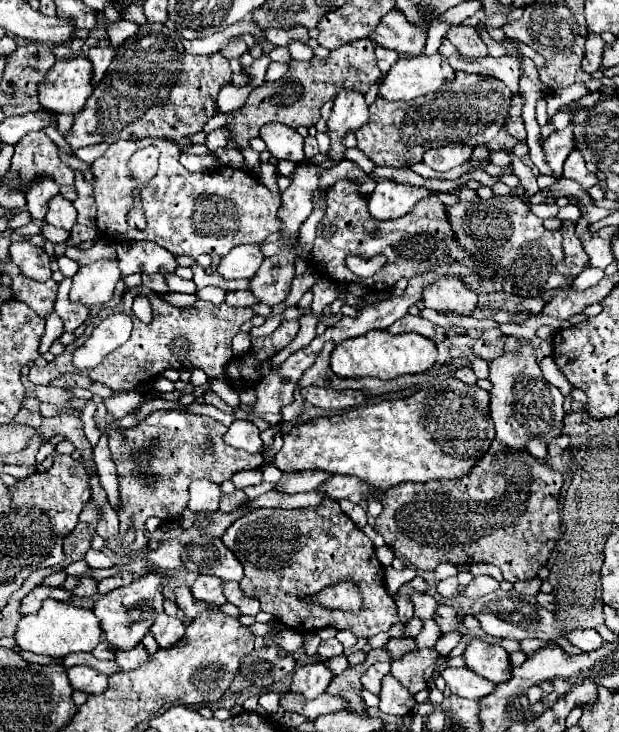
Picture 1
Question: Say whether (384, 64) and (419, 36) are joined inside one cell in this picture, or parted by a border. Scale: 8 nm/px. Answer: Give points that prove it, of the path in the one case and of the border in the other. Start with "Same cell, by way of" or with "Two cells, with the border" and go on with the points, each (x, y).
Two cells, with the border (374, 43), (379, 44), (379, 46), (382, 46), (383, 48), (394, 50), (395, 52), (397, 52), (397, 54), (399, 54), (400, 57)

